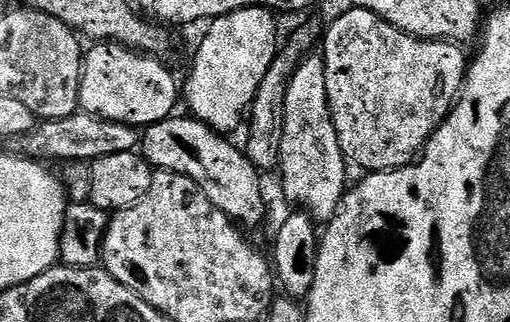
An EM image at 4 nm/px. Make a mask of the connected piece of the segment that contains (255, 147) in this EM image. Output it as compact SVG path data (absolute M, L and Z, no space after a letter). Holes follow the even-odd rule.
M302 27L299 31L294 31L290 35L290 40L281 44L278 56L272 61L268 69L268 77L260 81L260 89L256 93L254 102L250 105L249 114L252 118L250 123L250 136L244 142L244 150L258 168L259 172L267 173L281 164L280 141L284 141L284 117L286 116L286 86L290 84L290 78L298 68L303 58L315 50L319 42L320 35L310 27ZM254 115L254 120L253 119Z

